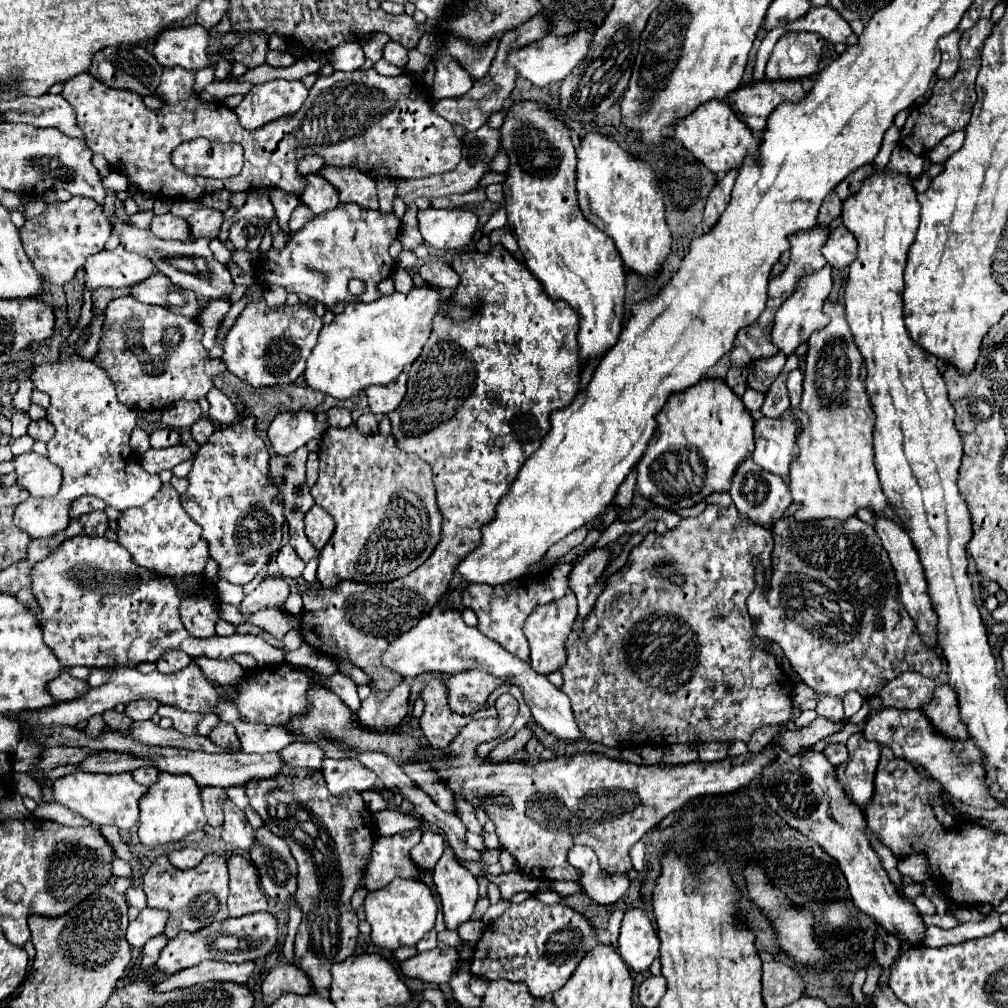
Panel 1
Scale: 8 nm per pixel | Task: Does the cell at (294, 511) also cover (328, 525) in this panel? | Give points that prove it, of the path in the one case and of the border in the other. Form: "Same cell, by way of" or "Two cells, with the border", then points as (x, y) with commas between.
Two cells, with the border (315, 505), (305, 514), (304, 529), (307, 538), (309, 538), (309, 540), (311, 541), (311, 544), (313, 544), (313, 546), (318, 551), (320, 551)

